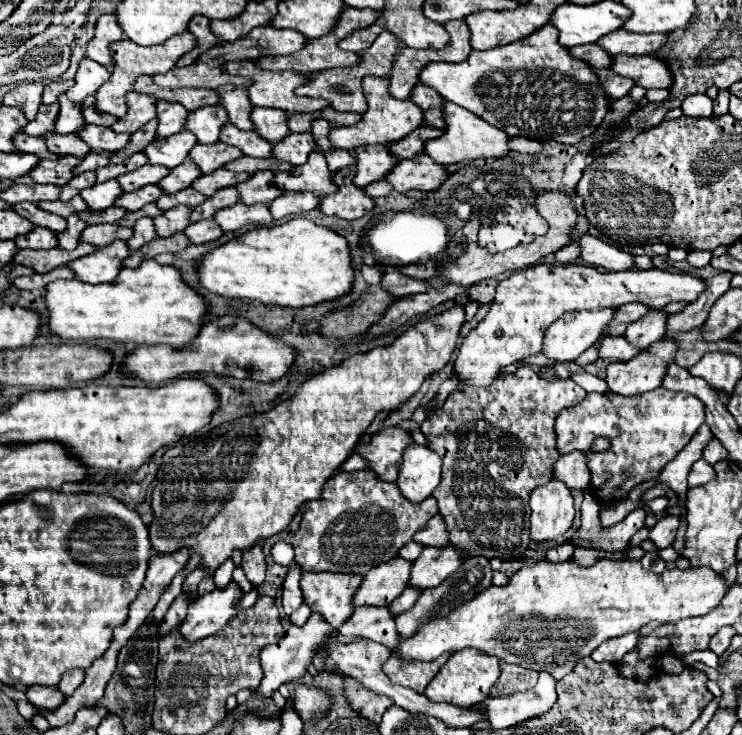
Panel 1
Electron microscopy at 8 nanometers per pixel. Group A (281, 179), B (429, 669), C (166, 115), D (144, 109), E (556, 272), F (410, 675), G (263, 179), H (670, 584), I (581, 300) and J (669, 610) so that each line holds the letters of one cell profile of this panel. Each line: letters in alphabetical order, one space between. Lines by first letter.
A
B F
C
D
E I
G
H J

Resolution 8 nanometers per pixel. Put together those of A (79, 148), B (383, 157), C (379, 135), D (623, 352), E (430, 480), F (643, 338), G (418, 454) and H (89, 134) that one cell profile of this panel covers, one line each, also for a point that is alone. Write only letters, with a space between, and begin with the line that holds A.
A
B
C
D
E G
F
H

